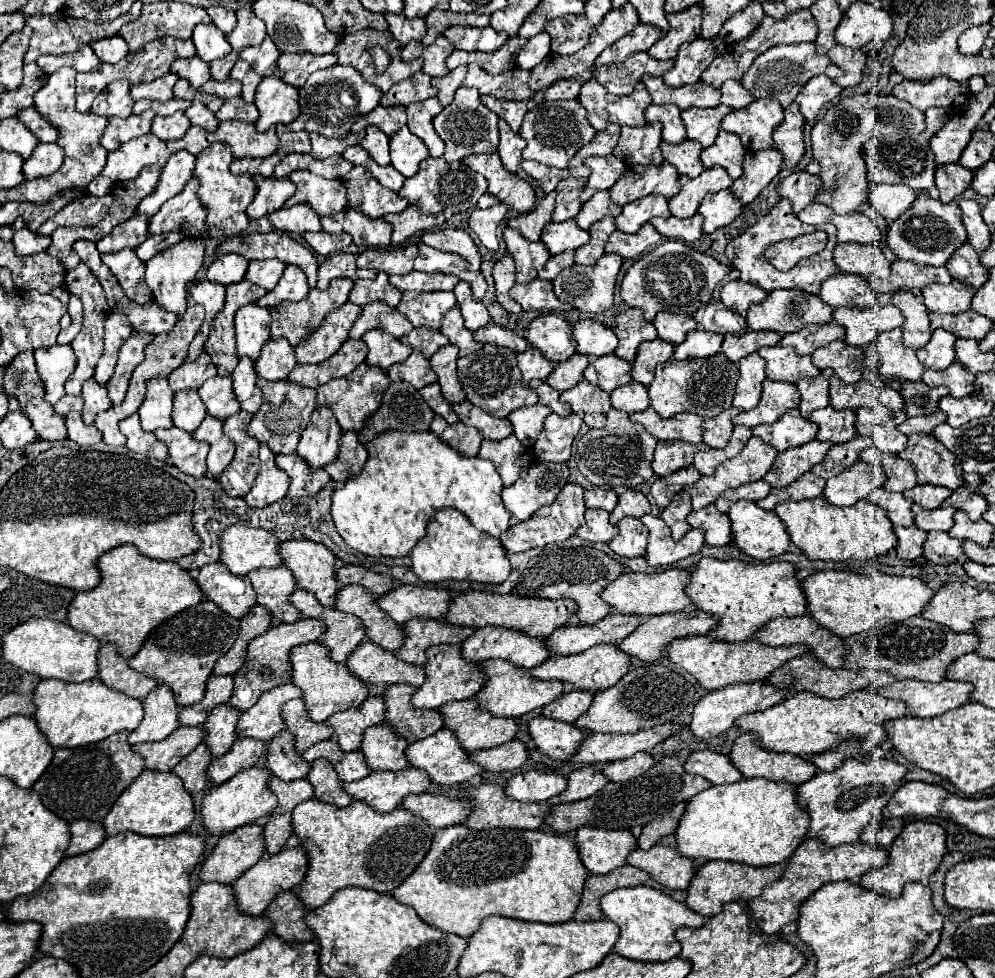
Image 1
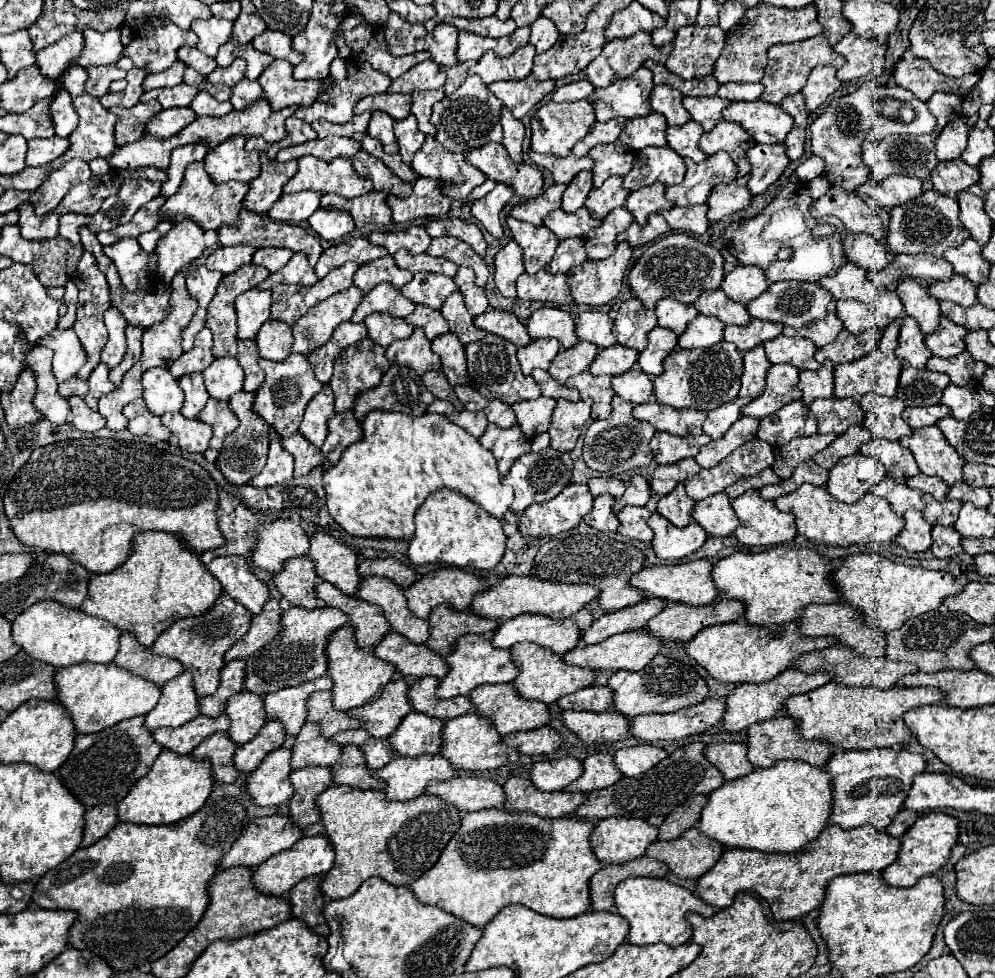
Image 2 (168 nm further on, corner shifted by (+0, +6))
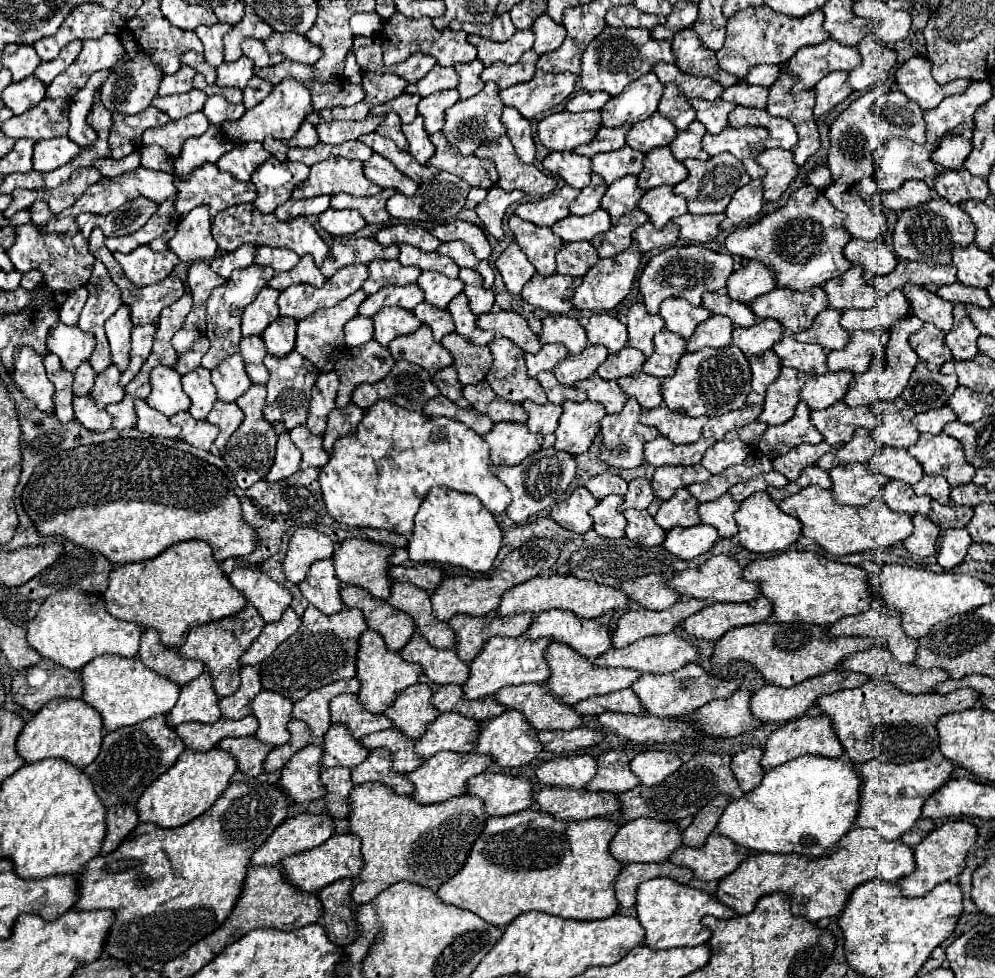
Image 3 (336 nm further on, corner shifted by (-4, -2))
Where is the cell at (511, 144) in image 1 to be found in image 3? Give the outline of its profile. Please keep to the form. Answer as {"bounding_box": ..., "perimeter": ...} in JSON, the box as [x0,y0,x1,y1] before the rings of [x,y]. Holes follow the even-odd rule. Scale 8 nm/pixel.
{"bounding_box":[501,108,535,164],"perimeter":[[[505,108],[503,116],[501,116],[505,128],[507,128],[507,136],[515,146],[515,154],[521,162],[531,164],[535,158],[535,144],[533,144],[533,136],[531,136],[531,126],[529,120],[525,120],[515,108]]]}

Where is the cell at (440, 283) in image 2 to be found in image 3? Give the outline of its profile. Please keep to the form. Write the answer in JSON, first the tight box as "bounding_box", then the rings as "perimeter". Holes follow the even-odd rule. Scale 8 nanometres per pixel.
{"bounding_box":[417,272,463,310],"perimeter":[[[423,272],[417,284],[423,290],[425,300],[439,310],[445,310],[447,302],[463,292],[463,282],[459,278],[445,278],[439,272]]]}

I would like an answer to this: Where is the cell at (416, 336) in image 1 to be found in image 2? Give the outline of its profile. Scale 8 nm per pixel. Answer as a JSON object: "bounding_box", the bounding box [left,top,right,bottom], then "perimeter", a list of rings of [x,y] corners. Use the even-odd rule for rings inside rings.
{"bounding_box":[405,304,449,340],"perimeter":[[[417,304],[417,308],[405,318],[405,322],[413,324],[413,326],[417,326],[417,328],[423,328],[423,330],[425,330],[425,336],[427,336],[429,340],[433,340],[433,338],[439,336],[439,334],[449,332],[449,326],[447,326],[445,318],[441,316],[441,312],[429,308],[429,306],[425,306],[425,304]]]}

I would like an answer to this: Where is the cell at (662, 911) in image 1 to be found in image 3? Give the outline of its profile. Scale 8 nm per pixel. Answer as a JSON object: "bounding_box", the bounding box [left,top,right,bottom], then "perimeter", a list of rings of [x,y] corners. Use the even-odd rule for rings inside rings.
{"bounding_box":[637,878,735,950],"perimeter":[[[653,878],[647,882],[641,882],[641,886],[637,888],[637,920],[645,930],[645,946],[649,946],[651,950],[667,950],[667,948],[679,948],[679,946],[697,946],[697,944],[705,944],[711,936],[711,930],[701,926],[701,918],[703,916],[715,916],[719,920],[727,920],[733,918],[735,912],[727,906],[723,906],[721,902],[717,902],[717,898],[677,884],[669,878]]]}

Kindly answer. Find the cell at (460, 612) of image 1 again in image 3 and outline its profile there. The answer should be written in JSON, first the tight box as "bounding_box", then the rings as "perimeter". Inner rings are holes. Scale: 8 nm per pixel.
{"bounding_box":[497,576,631,618],"perimeter":[[[545,576],[545,578],[531,578],[523,584],[517,584],[515,588],[507,590],[501,598],[501,604],[497,608],[497,616],[505,618],[505,616],[513,616],[513,614],[539,614],[545,610],[567,610],[573,612],[579,618],[599,618],[601,614],[609,612],[609,610],[619,610],[625,608],[631,600],[615,588],[609,586],[599,586],[595,582],[589,580],[579,580],[579,578],[571,578],[571,576]]]}

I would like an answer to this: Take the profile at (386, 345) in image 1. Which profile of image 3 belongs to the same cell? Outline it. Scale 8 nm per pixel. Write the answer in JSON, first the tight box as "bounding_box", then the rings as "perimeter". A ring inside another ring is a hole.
{"bounding_box":[373,308,421,346],"perimeter":[[[383,308],[373,316],[375,322],[375,340],[381,346],[389,346],[389,342],[393,338],[399,336],[407,336],[413,334],[415,330],[419,330],[421,322],[417,318],[413,318],[413,312],[403,310],[403,308]]]}

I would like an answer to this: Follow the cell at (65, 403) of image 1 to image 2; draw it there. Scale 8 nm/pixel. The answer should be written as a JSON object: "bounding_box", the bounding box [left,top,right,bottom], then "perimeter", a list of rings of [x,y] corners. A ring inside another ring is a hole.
{"bounding_box":[59,376,87,398],"perimeter":[[[73,376],[73,378],[69,378],[69,380],[65,380],[65,382],[61,382],[59,384],[59,392],[65,396],[65,398],[69,398],[69,396],[85,396],[87,394],[87,380],[81,380],[81,378],[77,378],[77,376]]]}

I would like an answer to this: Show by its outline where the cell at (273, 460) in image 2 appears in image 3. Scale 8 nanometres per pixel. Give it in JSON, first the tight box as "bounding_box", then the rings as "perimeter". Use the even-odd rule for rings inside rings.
{"bounding_box":[265,424,301,482],"perimeter":[[[275,424],[275,428],[279,428],[277,456],[275,456],[275,462],[269,470],[269,474],[265,476],[267,482],[279,482],[279,480],[289,478],[291,474],[295,474],[299,470],[299,462],[301,462],[301,452],[291,442],[289,432],[285,432],[285,428],[281,424]]]}

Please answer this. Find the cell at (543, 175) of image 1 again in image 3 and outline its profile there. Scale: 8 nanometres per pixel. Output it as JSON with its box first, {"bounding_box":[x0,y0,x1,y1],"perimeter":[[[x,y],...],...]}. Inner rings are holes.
{"bounding_box":[543,152,591,190],"perimeter":[[[551,152],[543,160],[543,168],[577,190],[585,188],[591,182],[591,160],[573,152]]]}

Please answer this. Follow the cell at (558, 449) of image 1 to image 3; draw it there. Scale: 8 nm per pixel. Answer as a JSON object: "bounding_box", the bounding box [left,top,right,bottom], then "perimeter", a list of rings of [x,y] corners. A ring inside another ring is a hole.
{"bounding_box":[557,402,605,456],"perimeter":[[[571,402],[563,404],[563,414],[557,426],[557,450],[565,450],[571,456],[587,452],[595,434],[599,432],[599,422],[605,416],[601,404],[595,402]]]}

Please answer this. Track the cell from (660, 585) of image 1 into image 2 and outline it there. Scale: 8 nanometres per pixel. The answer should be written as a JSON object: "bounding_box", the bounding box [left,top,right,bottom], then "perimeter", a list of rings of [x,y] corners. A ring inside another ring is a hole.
{"bounding_box":[631,558,721,606],"perimeter":[[[703,558],[687,562],[687,564],[677,564],[677,566],[647,566],[641,572],[633,574],[631,586],[637,586],[639,590],[647,590],[647,594],[657,596],[657,598],[665,598],[669,602],[705,606],[721,596],[721,592],[717,590],[715,582],[713,582],[711,570],[713,570],[713,564]]]}

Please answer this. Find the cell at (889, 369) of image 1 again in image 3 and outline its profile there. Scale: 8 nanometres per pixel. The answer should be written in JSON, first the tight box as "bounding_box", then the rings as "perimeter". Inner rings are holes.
{"bounding_box":[909,324,951,370],"perimeter":[[[923,324],[923,328],[909,338],[909,344],[929,366],[929,370],[937,370],[941,364],[951,360],[951,352],[943,342],[943,334],[933,324]]]}

